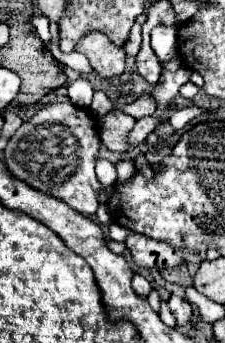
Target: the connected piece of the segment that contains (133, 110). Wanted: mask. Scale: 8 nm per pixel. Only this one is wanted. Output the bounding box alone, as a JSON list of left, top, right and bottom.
[121,100,155,120]

